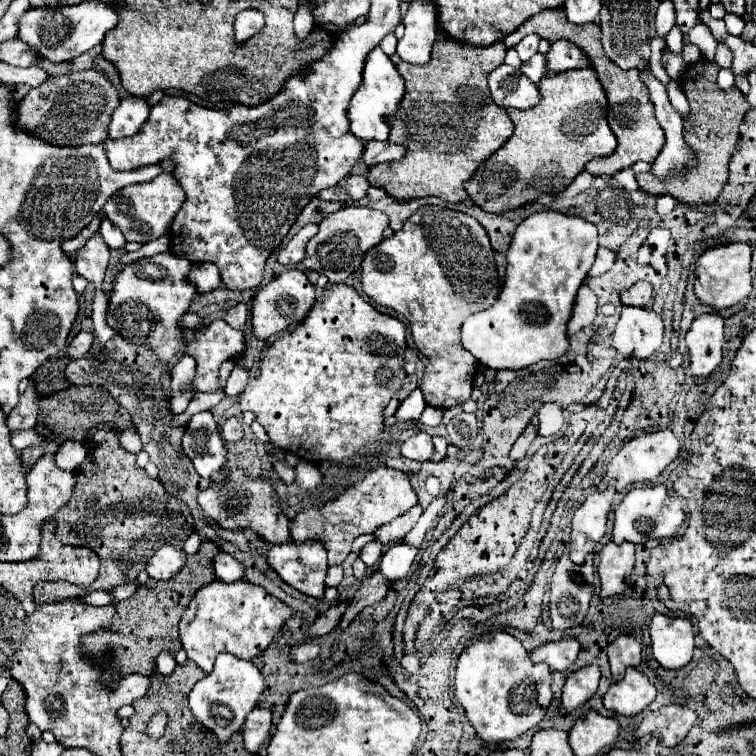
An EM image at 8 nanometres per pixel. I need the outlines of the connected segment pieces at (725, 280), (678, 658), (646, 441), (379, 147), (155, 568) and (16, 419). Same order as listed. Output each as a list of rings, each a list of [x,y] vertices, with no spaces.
[[[728,244],[728,246],[718,246],[706,250],[698,260],[696,260],[696,282],[694,282],[694,292],[696,298],[712,306],[716,310],[736,306],[744,298],[748,298],[752,290],[752,276],[750,276],[750,246],[748,244]]]
[[[654,614],[650,622],[652,654],[668,670],[684,668],[692,660],[694,632],[688,618]]]
[[[662,430],[662,432],[654,432],[654,434],[642,434],[642,436],[636,436],[622,446],[622,450],[608,464],[606,476],[610,480],[614,480],[616,482],[614,488],[618,492],[622,492],[624,488],[628,488],[636,482],[656,480],[678,458],[678,452],[680,452],[680,444],[670,430]]]
[[[384,140],[384,142],[368,142],[366,148],[364,148],[362,160],[364,160],[366,166],[376,166],[376,164],[382,164],[382,162],[400,160],[400,158],[404,158],[404,152],[406,152],[404,146],[394,144],[390,140]]]
[[[164,546],[160,548],[146,566],[146,572],[150,574],[150,578],[156,580],[170,580],[186,562],[186,552],[174,546]]]
[[[30,380],[26,392],[20,396],[18,406],[8,414],[8,426],[12,430],[28,430],[36,426],[38,416],[38,392],[34,382]]]

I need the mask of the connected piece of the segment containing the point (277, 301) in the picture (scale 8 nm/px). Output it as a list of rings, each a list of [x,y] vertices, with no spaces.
[[[288,270],[274,280],[270,280],[262,290],[256,292],[252,300],[252,326],[254,326],[254,336],[260,340],[266,340],[288,326],[300,324],[306,314],[310,312],[314,304],[314,284],[308,280],[308,276],[302,270]]]

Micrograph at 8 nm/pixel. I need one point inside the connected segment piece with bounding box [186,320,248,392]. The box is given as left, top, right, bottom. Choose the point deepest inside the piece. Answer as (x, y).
(216, 343)

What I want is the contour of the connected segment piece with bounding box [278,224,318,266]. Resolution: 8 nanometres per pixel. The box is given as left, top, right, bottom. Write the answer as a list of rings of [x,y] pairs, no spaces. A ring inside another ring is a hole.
[[[306,224],[306,226],[278,252],[278,262],[284,264],[284,266],[302,262],[306,242],[308,242],[316,232],[318,232],[318,226],[316,226],[316,224]]]

